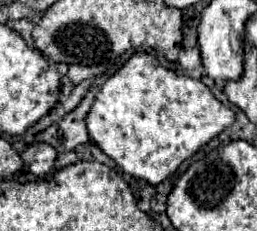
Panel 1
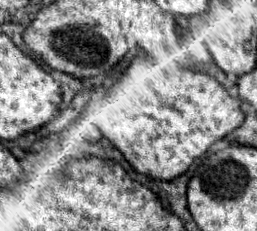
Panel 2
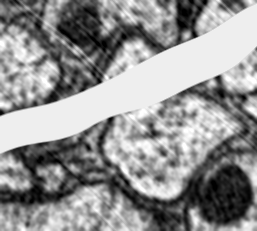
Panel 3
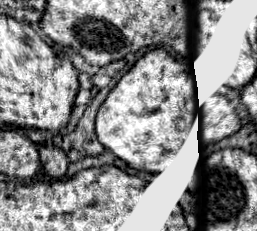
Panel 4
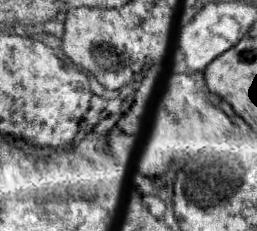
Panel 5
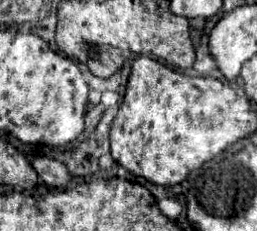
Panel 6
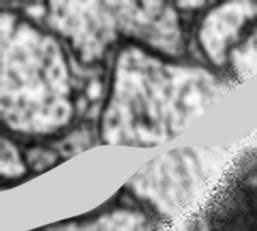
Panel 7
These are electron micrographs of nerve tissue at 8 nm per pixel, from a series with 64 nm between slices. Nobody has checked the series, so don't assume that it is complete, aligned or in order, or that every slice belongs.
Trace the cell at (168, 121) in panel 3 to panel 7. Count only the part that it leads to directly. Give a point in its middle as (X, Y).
(164, 128)

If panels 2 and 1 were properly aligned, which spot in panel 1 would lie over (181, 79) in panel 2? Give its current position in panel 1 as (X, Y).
(173, 83)

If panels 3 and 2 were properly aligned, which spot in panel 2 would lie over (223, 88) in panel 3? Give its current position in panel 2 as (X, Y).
(219, 67)

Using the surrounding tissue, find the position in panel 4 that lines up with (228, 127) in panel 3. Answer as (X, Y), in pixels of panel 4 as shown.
(216, 122)

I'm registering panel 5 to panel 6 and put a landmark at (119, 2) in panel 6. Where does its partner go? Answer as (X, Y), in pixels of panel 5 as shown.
(137, 9)

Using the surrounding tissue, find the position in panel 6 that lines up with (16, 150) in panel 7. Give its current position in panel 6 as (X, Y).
(24, 162)

